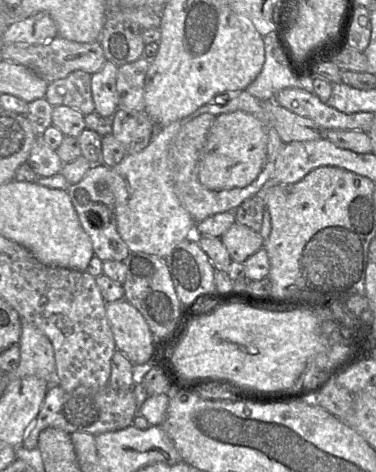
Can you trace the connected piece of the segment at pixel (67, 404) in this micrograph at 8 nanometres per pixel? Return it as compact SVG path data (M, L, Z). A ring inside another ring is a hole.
M50 385L41 409L22 446L28 450L37 448L40 432L50 427L63 430L69 435L79 432L97 436L105 432L119 431L132 425L137 414L138 408L132 389L116 390L107 386L103 389L78 387L73 391L66 391L59 385Z

